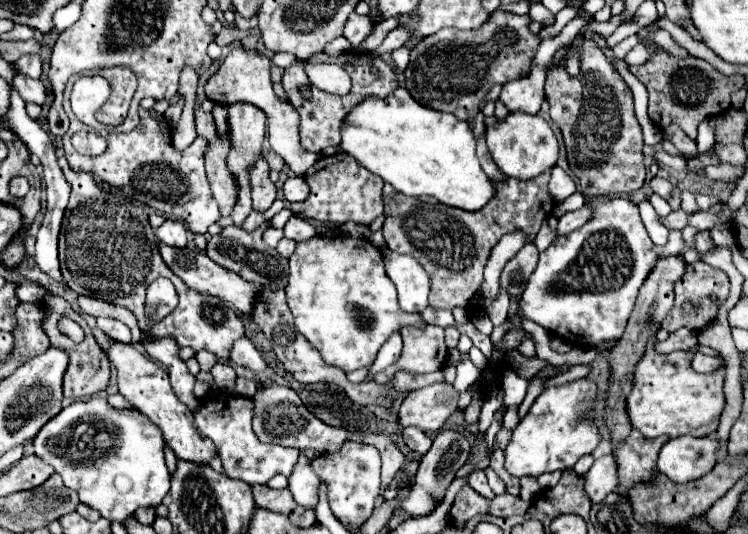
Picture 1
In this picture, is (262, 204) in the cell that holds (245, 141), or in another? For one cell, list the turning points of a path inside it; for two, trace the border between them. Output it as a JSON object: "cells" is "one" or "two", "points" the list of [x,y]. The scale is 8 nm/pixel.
{"cells":"two","points":[[253,209],[250,172],[253,168],[253,165],[256,165],[256,162],[261,157],[263,157]]}

